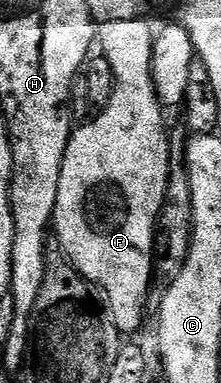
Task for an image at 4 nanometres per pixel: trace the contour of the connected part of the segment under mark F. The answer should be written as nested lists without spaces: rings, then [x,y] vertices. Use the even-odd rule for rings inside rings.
[[[133,18],[132,20],[116,20],[115,22],[104,22],[97,27],[96,38],[102,42],[101,57],[108,60],[108,64],[114,73],[114,94],[110,97],[107,106],[101,107],[98,119],[87,121],[85,124],[73,131],[70,143],[66,149],[66,155],[60,168],[60,188],[56,192],[56,208],[54,209],[54,221],[52,223],[53,233],[58,233],[57,245],[63,254],[69,258],[70,263],[82,274],[82,277],[90,283],[91,287],[100,289],[106,293],[105,309],[114,321],[114,327],[123,335],[134,334],[142,326],[142,321],[148,315],[148,303],[150,300],[150,280],[154,277],[154,259],[156,257],[156,227],[160,208],[164,204],[164,192],[168,188],[168,176],[170,175],[170,139],[168,137],[168,126],[162,123],[163,107],[160,105],[154,91],[154,82],[151,75],[151,62],[153,60],[153,46],[155,35],[150,32],[149,21]]]

